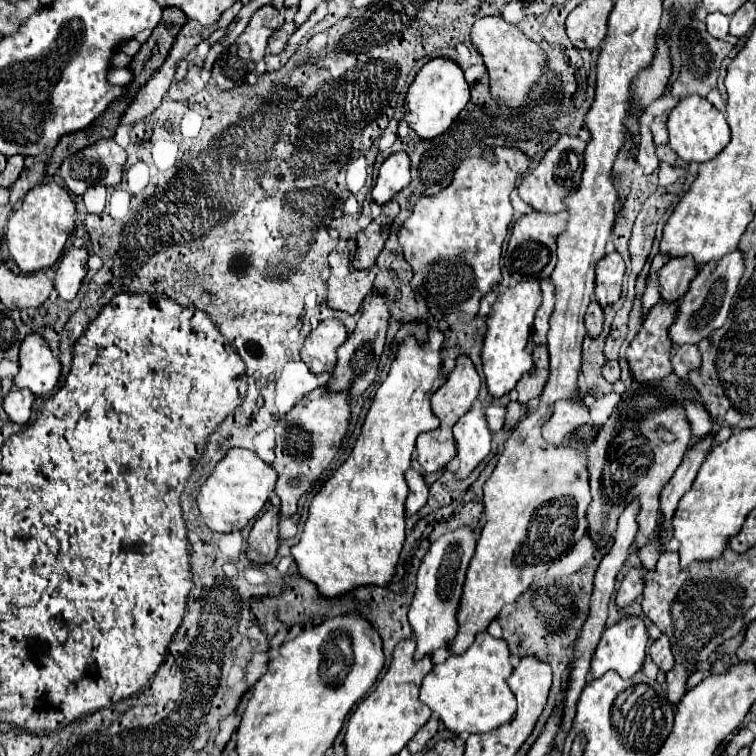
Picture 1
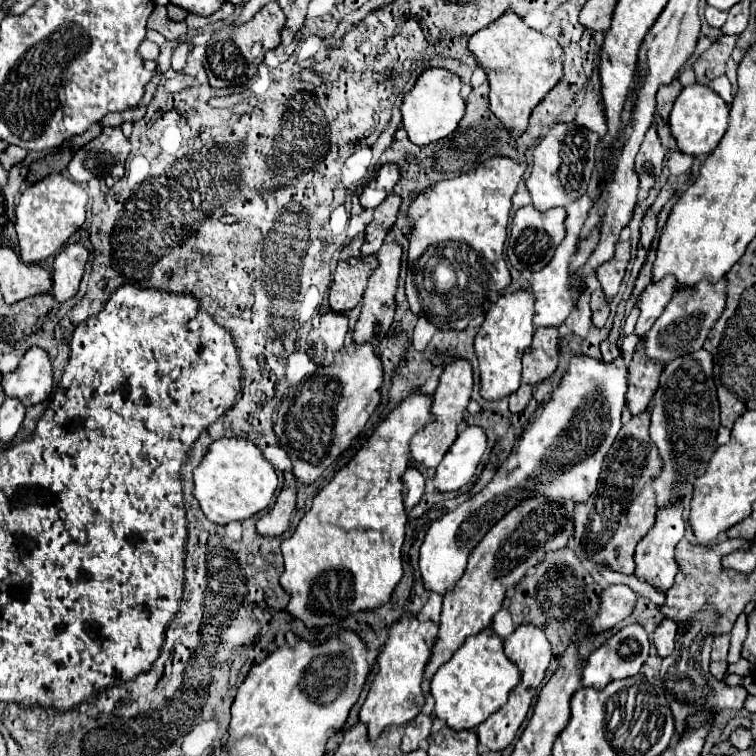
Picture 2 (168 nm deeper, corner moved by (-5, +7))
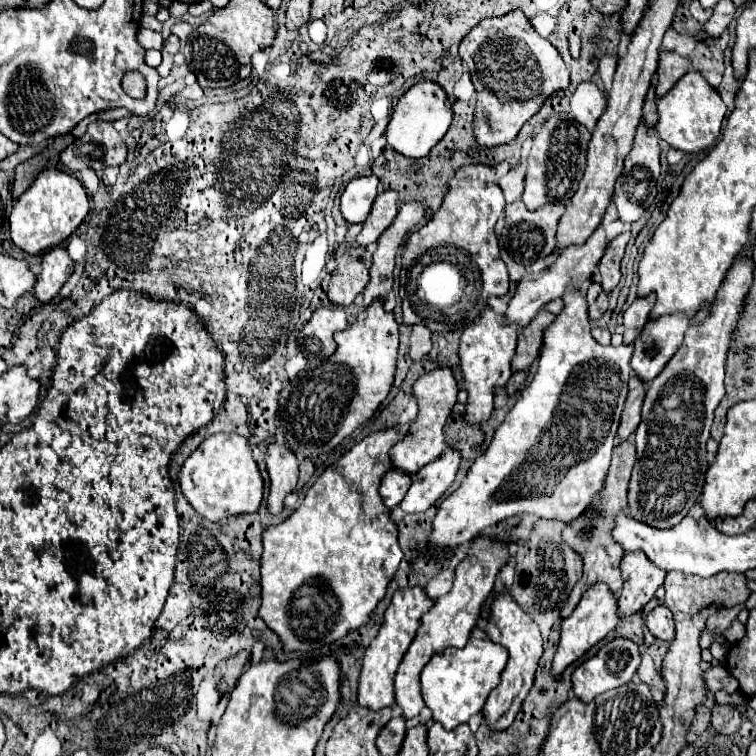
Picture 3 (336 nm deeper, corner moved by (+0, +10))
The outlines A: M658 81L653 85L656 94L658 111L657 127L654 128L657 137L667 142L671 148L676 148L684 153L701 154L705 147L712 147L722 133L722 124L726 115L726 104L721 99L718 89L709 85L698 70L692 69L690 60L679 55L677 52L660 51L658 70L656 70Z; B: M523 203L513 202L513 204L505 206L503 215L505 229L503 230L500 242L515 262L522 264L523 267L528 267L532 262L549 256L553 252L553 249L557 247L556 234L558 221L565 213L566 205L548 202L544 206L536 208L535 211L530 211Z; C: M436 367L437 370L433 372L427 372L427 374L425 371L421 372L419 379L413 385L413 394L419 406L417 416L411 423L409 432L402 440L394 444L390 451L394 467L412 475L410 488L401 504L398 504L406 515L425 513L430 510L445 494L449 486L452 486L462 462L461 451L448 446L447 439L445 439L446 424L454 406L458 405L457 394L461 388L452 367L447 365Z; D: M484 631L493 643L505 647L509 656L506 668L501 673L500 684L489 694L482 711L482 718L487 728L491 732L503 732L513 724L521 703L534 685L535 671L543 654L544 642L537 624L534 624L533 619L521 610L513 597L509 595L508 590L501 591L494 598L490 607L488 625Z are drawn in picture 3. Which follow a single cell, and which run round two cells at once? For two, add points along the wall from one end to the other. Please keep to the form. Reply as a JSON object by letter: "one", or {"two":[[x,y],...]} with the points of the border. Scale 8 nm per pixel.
{"A":{"two":[[692,70],[688,71],[673,87],[657,98]]},"B":"one","C":{"two":[[448,446],[436,459],[429,461],[418,471],[411,474]]},"D":"one"}

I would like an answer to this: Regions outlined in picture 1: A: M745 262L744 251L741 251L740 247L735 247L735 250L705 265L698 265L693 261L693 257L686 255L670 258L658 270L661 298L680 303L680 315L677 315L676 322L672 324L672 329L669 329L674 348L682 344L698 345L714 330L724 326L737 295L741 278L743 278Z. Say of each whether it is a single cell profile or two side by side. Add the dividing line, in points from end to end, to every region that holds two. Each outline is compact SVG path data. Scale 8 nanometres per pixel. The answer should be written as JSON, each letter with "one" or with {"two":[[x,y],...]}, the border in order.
{"A":{"two":[[700,265],[690,281],[686,292],[679,300]]}}

